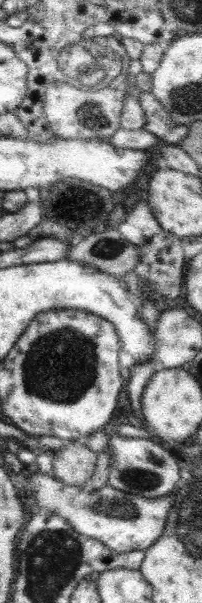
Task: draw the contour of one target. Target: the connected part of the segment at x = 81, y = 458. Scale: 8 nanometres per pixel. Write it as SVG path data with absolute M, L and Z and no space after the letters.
M63 440L63 445L63 449L54 453L51 474L55 475L55 478L59 479L63 484L70 484L71 486L85 484L93 476L98 454L95 451L91 451L89 447L79 444L77 441Z

